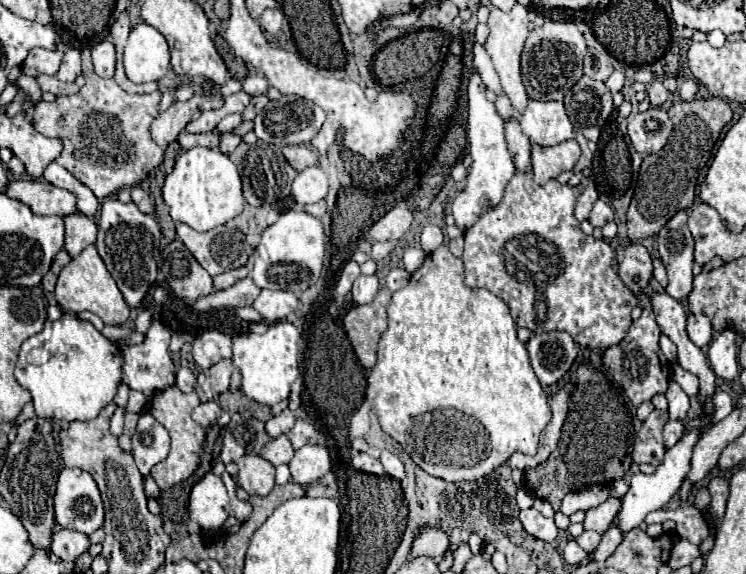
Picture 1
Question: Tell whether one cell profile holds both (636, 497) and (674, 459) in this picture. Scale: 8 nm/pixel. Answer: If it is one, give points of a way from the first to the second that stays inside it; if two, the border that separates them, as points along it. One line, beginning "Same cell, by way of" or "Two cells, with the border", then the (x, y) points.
Same cell, by way of (665, 485)

